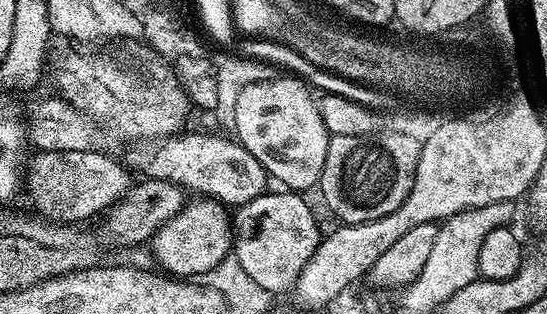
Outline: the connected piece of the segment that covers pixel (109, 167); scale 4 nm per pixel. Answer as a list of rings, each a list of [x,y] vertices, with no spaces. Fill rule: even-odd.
[[[67,150],[66,152],[36,153],[37,157],[30,159],[27,164],[27,175],[23,184],[29,188],[29,200],[33,203],[32,211],[36,215],[54,222],[75,224],[89,222],[92,216],[100,217],[115,201],[122,199],[131,187],[130,169],[126,168],[116,155],[91,150]]]

